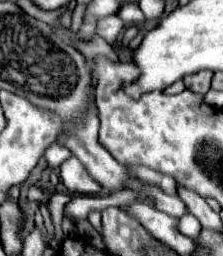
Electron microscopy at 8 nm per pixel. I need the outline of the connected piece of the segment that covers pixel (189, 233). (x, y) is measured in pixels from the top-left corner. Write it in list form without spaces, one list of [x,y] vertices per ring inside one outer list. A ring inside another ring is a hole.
[[[186,213],[180,221],[178,221],[178,227],[176,227],[180,233],[184,233],[186,237],[194,237],[202,227],[200,227],[200,223],[190,215],[190,213]]]

